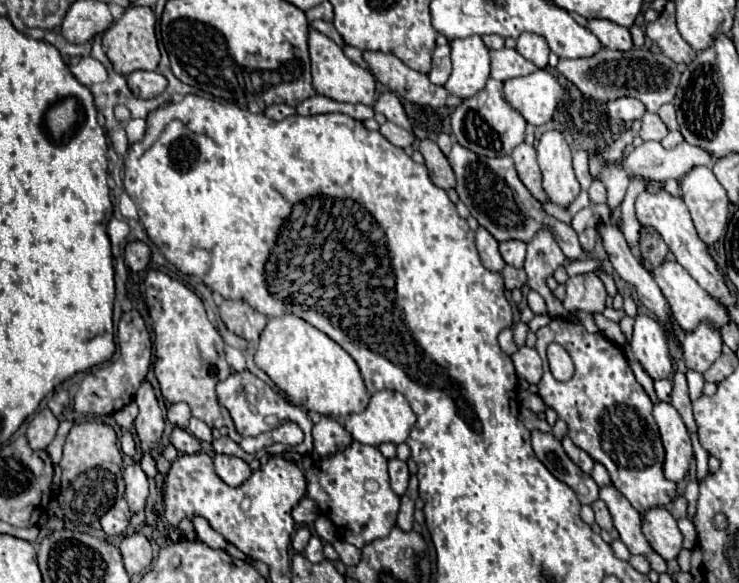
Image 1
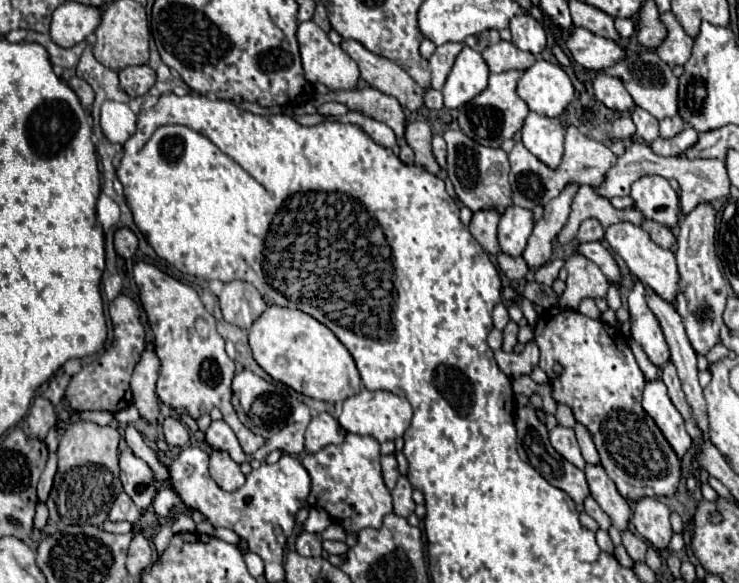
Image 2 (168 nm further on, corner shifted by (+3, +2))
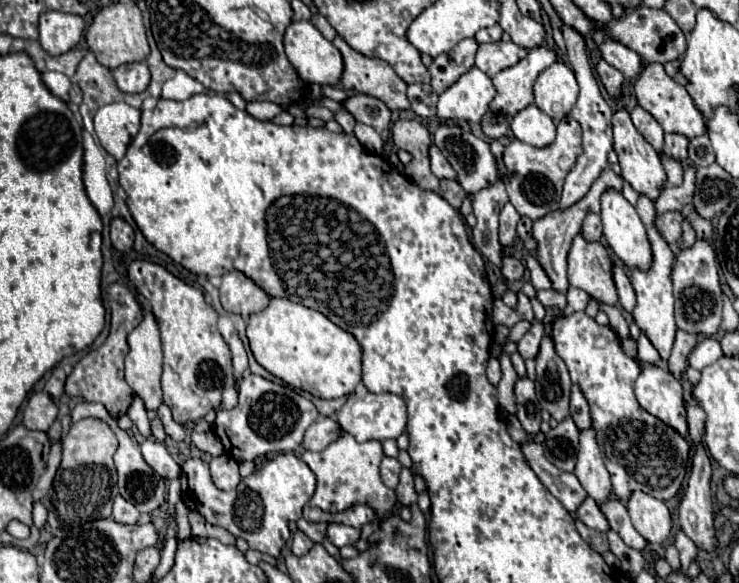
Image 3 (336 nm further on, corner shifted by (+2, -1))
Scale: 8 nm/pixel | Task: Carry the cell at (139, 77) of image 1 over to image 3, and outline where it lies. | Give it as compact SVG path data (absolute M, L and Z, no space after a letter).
M128 63L112 71L114 81L124 93L144 93L150 83L150 71L146 63Z

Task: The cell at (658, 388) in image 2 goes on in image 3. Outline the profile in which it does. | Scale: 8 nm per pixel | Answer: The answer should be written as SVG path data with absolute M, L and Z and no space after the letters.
M644 365L640 377L636 379L634 393L642 409L682 433L682 437L688 435L682 385L670 371L656 365Z

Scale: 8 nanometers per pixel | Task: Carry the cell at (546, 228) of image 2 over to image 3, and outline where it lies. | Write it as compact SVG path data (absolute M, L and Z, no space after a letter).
M562 25L562 35L564 35L564 41L566 41L570 65L574 69L576 81L580 85L580 95L578 95L578 101L576 101L576 105L572 109L572 117L582 127L582 147L584 147L584 153L578 157L576 167L568 173L566 183L564 183L560 209L568 209L588 193L594 179L608 167L608 151L612 149L612 111L610 111L608 103L604 101L604 97L602 97L602 93L598 89L598 83L596 83L596 79L592 75L588 55L586 55L586 47L584 47L584 37L576 29L570 29L570 25Z

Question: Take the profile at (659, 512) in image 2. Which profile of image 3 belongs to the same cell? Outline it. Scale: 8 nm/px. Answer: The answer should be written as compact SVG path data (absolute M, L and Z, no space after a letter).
M634 491L628 501L628 511L636 531L650 543L660 545L668 539L672 529L672 519L668 507L642 491Z

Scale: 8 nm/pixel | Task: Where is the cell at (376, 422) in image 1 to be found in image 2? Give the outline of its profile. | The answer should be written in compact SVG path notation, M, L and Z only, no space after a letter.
M361 390L359 394L347 398L341 406L341 414L339 414L339 424L347 430L347 432L353 432L353 434L359 434L359 436L373 436L377 438L379 442L385 442L385 440L395 440L395 438L401 438L403 432L409 428L411 424L411 404L407 402L407 398L401 398L397 394L391 394L391 392L369 392L369 390Z

